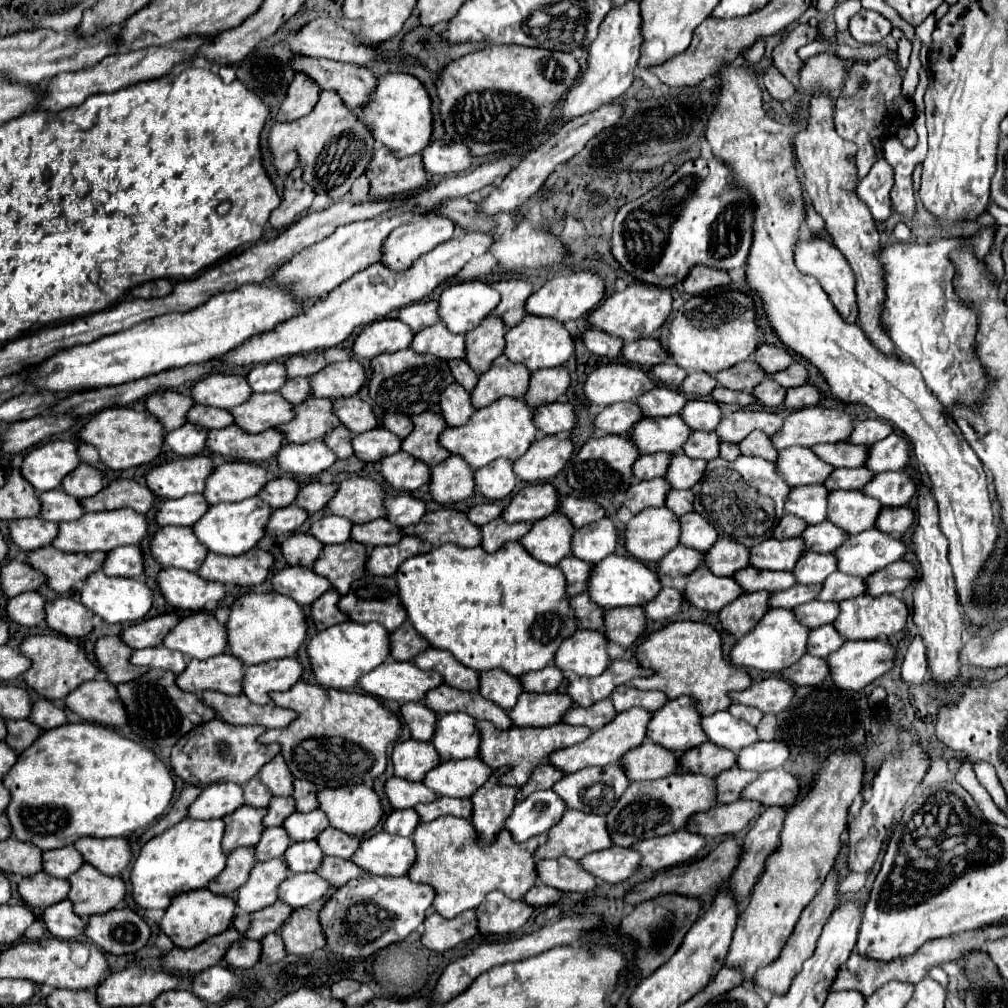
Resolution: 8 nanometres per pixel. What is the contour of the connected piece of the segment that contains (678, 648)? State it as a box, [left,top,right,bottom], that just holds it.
[630,622,752,716]

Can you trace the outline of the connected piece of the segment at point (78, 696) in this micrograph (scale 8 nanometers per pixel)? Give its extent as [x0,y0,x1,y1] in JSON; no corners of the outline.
[66,680,126,728]

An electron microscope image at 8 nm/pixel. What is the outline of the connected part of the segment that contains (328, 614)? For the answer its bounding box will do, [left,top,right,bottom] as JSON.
[310,588,346,630]

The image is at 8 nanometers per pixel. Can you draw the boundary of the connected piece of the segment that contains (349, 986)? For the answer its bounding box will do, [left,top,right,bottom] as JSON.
[330,980,360,1000]

